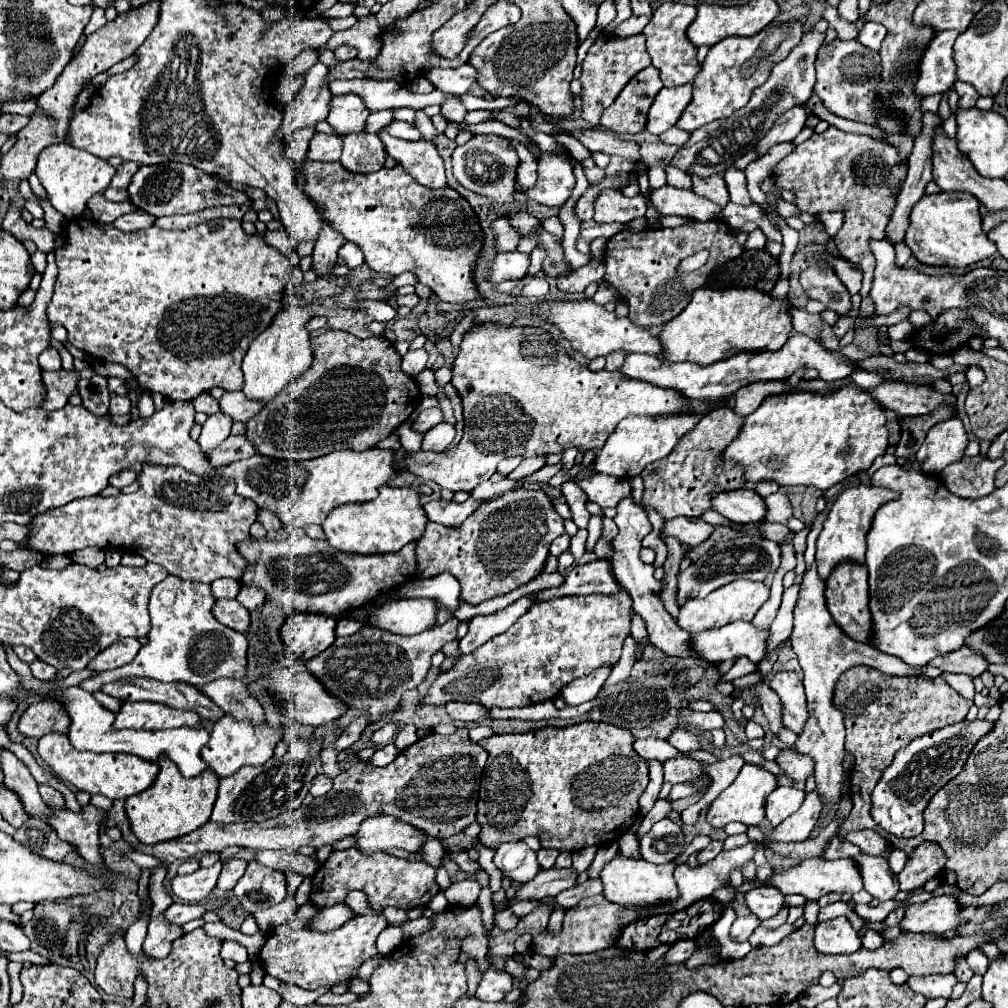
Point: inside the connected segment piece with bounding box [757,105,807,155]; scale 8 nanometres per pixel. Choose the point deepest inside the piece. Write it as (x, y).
(786, 128)

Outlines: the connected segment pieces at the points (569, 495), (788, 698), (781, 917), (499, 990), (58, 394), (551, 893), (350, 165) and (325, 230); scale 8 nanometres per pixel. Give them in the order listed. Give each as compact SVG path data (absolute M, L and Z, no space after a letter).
M573 479L567 481L567 483L563 483L561 491L563 491L565 499L567 499L567 505L569 505L571 513L573 513L575 525L579 529L587 529L591 513L587 511L587 495L585 495L585 491L577 483L573 483Z
M791 671L777 673L775 679L771 679L769 687L779 695L779 699L783 703L785 727L795 733L801 733L809 719L809 709L807 709L803 683L799 681L797 673L791 673Z
M782 908L777 915L761 922L761 926L766 927L766 928L777 928L784 924L787 920L789 914L789 909L788 908Z
M489 952L485 955L488 963L487 971L483 973L483 979L477 987L475 997L483 1001L501 1001L513 987L513 977L505 971L493 971L493 963L490 960Z
M43 371L43 383L47 387L47 401L45 409L61 409L67 405L69 397L77 393L79 375L77 371Z
M547 869L547 871L539 871L535 875L535 879L531 879L529 883L525 883L521 889L515 891L513 899L505 899L499 909L511 907L513 903L519 901L533 901L533 899L543 899L543 897L555 897L557 893L575 887L575 879L577 873L573 869Z
M357 133L343 137L341 165L353 173L373 173L385 165L385 145L375 133Z
M321 219L321 231L315 241L313 265L311 265L317 275L323 275L323 277L329 275L329 269L335 265L337 251L343 243L345 243L345 237L339 231L333 231L333 227L325 223L325 219Z

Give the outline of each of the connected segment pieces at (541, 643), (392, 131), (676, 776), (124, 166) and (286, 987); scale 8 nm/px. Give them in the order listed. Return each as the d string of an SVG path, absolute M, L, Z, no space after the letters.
M627 591L539 601L505 633L461 657L451 671L441 673L423 701L431 705L475 701L485 707L515 709L555 699L561 687L573 679L619 661L623 639L631 633L631 605Z
M393 119L383 131L385 131L387 135L399 137L399 139L409 139L409 141L421 139L421 133L417 131L417 127L413 127L411 123L405 123L405 121L395 121L395 119Z
M675 757L663 763L664 781L669 783L683 783L693 781L703 775L701 765L689 757Z
M125 161L125 163L121 163L121 165L117 167L117 173L115 173L115 177L111 179L109 187L127 189L127 185L129 185L129 181L131 181L131 175L133 175L137 169L139 169L139 165L133 163L133 161Z
M265 975L263 983L265 983L265 985L269 985L271 989L279 991L279 995L281 995L283 999L287 999L287 1001L291 1001L291 1003L295 1003L295 1005L307 1005L307 1003L311 1003L311 1001L315 1003L315 1001L317 1001L317 997L325 995L327 991L331 991L331 987L329 987L329 985L327 985L327 987L313 989L313 991L309 991L309 989L301 989L301 987L295 987L295 985L283 983L283 981L279 981L279 979L271 977L271 975Z

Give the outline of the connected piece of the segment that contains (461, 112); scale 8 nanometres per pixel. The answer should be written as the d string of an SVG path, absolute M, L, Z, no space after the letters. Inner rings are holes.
M445 101L445 105L441 107L441 115L447 119L447 121L463 121L467 109L465 107L459 107L455 101Z

